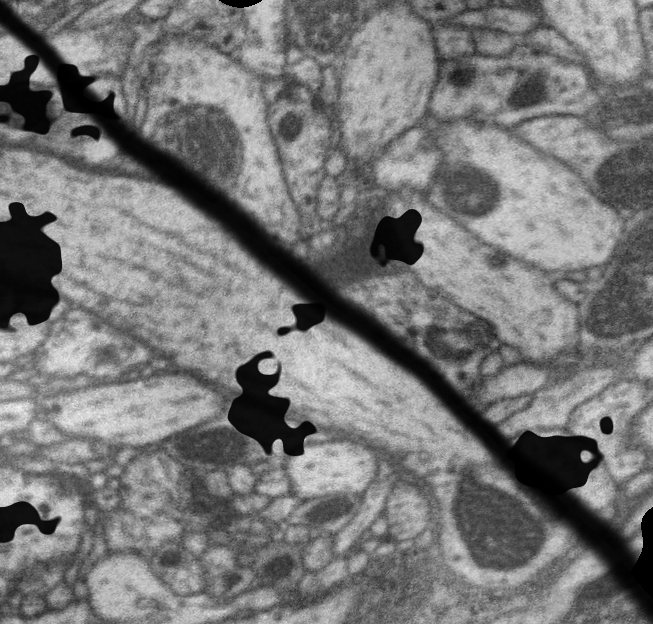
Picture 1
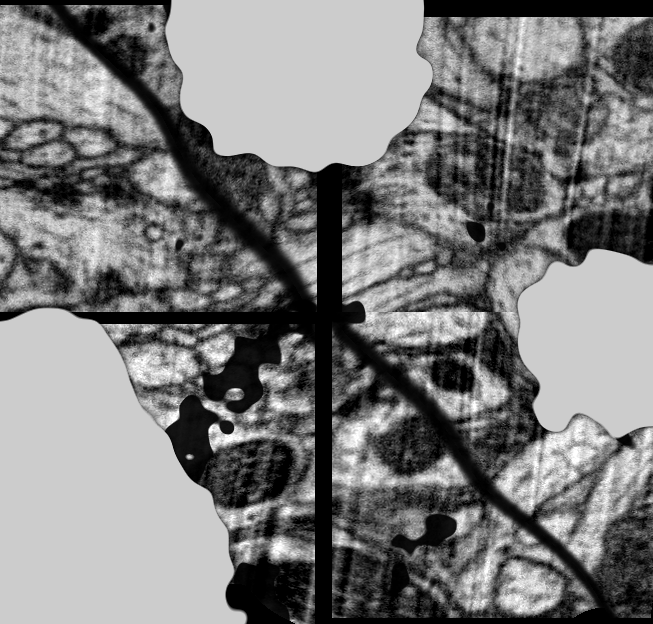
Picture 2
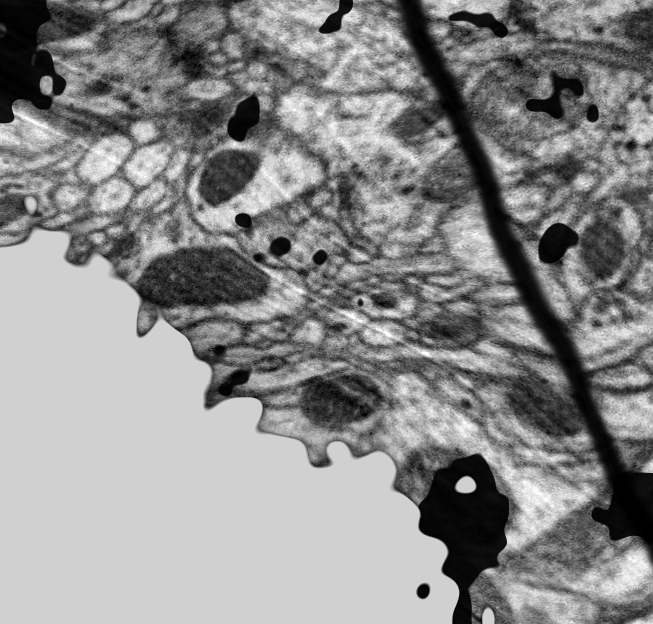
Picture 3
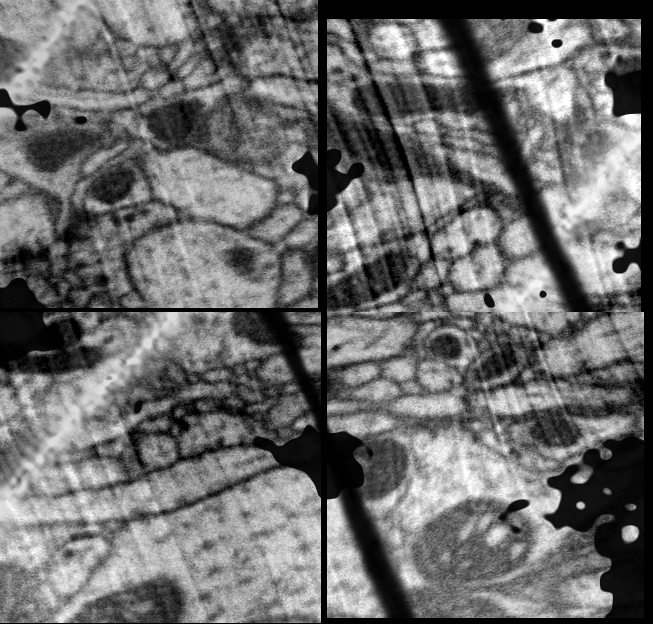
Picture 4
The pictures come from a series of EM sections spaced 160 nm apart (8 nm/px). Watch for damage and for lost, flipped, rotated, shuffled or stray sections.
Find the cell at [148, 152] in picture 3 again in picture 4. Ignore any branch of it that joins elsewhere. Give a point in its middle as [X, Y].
[526, 236]

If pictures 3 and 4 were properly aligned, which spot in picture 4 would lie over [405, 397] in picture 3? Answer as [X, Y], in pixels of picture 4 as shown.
[418, 468]

